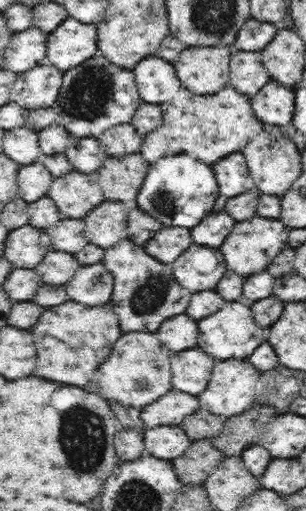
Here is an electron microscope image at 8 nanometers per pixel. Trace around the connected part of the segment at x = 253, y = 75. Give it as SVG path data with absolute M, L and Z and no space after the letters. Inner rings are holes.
M233 51L229 63L229 72L229 84L250 98L260 92L271 79L262 63L260 51Z

